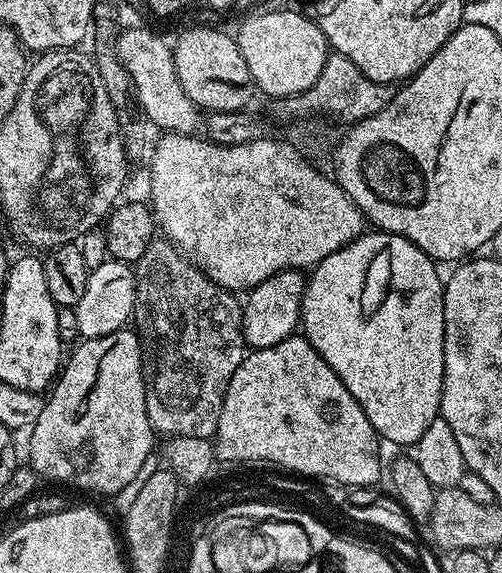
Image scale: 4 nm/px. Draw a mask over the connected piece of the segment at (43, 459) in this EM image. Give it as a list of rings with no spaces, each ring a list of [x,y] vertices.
[[[127,327],[102,338],[81,339],[76,346],[72,357],[63,361],[62,371],[47,393],[42,414],[38,414],[38,422],[31,426],[27,463],[35,470],[37,477],[44,479],[45,476],[56,484],[69,484],[84,492],[97,492],[100,496],[115,498],[118,490],[138,475],[142,462],[146,462],[146,458],[154,452],[154,429],[146,414],[144,350],[139,335]]]

